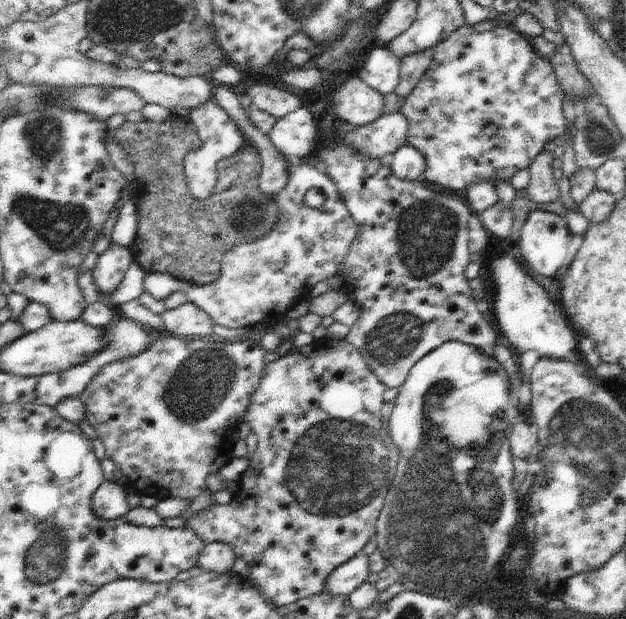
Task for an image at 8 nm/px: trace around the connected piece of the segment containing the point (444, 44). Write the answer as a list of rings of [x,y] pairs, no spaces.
[[[462,25],[444,41],[436,43],[432,53],[430,67],[400,107],[400,113],[408,119],[406,145],[414,147],[426,161],[422,183],[464,195],[466,185],[480,179],[490,179],[494,185],[498,181],[510,181],[514,171],[526,169],[544,151],[542,145],[548,139],[552,141],[564,135],[564,91],[554,77],[550,61],[538,57],[528,39],[510,31],[510,27],[492,27],[490,31],[474,33],[468,25]]]

